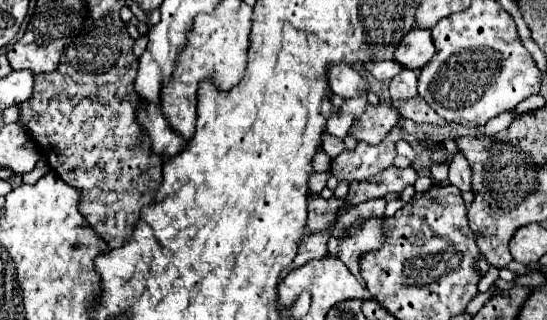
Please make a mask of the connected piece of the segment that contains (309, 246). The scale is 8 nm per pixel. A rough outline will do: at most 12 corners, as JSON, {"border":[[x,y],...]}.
{"border":[[330,233],[306,235],[296,253],[294,267],[326,255]]}

